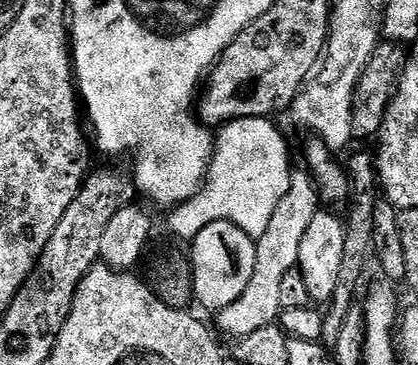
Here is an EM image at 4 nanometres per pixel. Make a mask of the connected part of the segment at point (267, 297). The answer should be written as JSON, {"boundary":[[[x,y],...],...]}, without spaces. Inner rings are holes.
{"boundary":[[[301,170],[292,171],[287,196],[279,202],[275,216],[271,216],[267,232],[263,232],[256,239],[255,272],[247,284],[247,289],[243,291],[243,296],[239,296],[235,304],[227,304],[227,308],[216,311],[217,326],[229,340],[251,336],[251,332],[256,332],[259,328],[274,325],[282,315],[279,295],[283,276],[298,269],[299,247],[303,245],[303,236],[306,235],[311,220],[315,220],[323,202],[312,174]]]}

